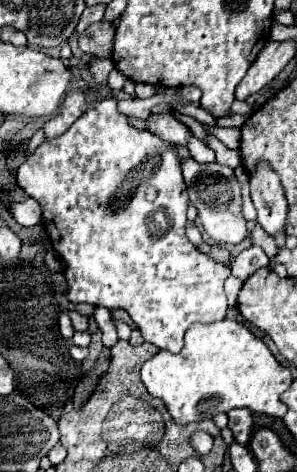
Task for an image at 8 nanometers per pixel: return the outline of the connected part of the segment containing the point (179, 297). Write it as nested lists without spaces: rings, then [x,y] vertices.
[[[88,89],[86,111],[64,135],[44,141],[20,165],[16,183],[42,207],[46,233],[66,265],[66,297],[72,303],[126,309],[148,343],[180,353],[190,325],[226,317],[224,281],[230,277],[230,269],[200,253],[184,233],[188,195],[176,149],[146,129],[132,129],[116,103],[114,97],[96,99],[96,93]]]

